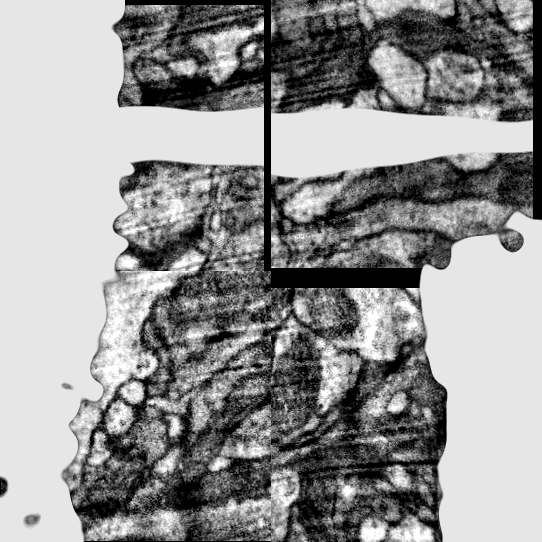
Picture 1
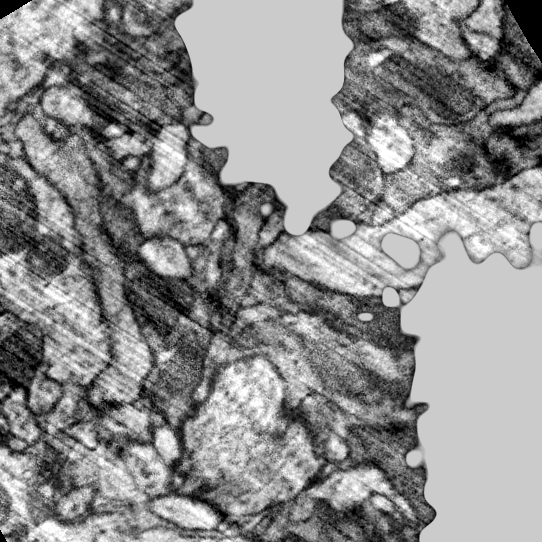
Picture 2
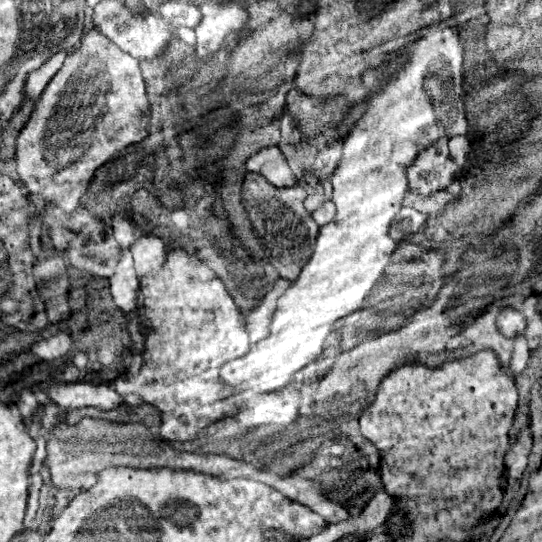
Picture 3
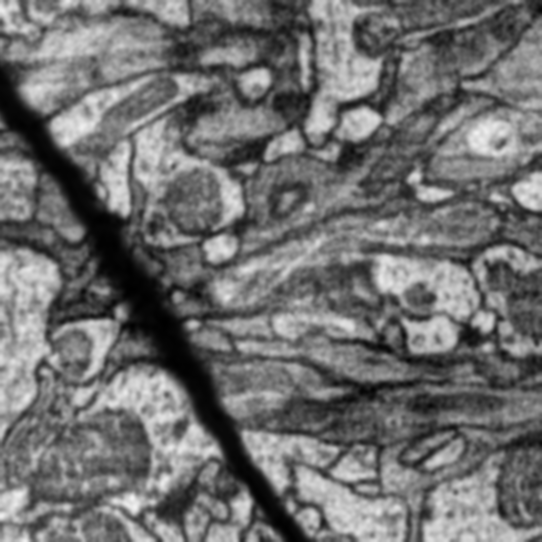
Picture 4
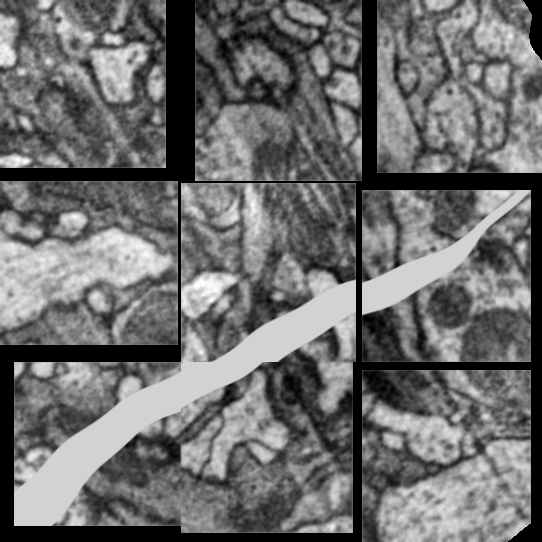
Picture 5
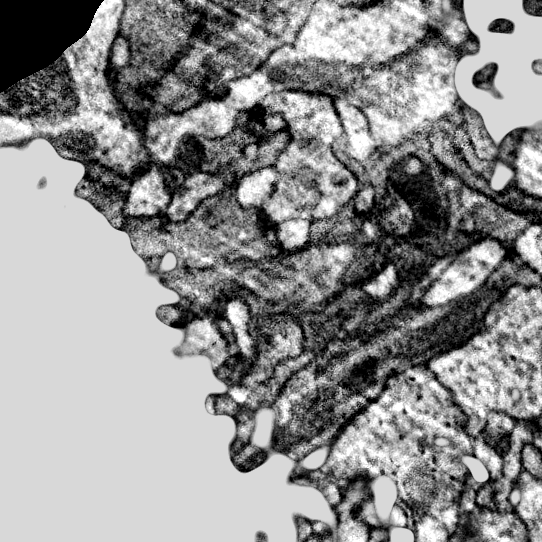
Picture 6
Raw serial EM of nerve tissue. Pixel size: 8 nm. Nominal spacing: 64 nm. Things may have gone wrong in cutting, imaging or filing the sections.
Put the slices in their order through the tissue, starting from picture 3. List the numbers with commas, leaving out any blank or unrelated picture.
3, 2, 1, 5, 4, 6

